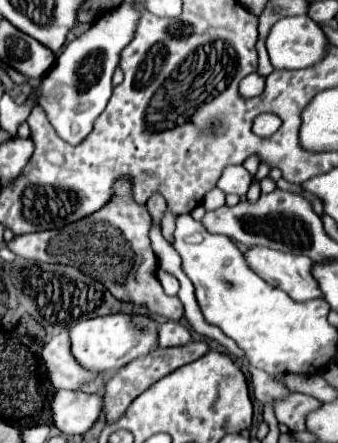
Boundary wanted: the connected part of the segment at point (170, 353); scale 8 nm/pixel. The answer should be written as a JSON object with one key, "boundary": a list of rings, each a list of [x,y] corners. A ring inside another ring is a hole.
{"boundary":[[[188,342],[184,346],[176,346],[176,348],[156,348],[152,350],[148,356],[138,358],[136,362],[130,362],[128,366],[120,368],[106,384],[106,394],[104,394],[104,408],[106,408],[106,418],[108,422],[116,422],[118,418],[122,418],[130,406],[130,402],[140,396],[144,390],[148,390],[154,382],[158,382],[160,378],[172,374],[176,368],[182,368],[198,358],[202,358],[206,352],[210,350],[210,346],[206,342]]]}

